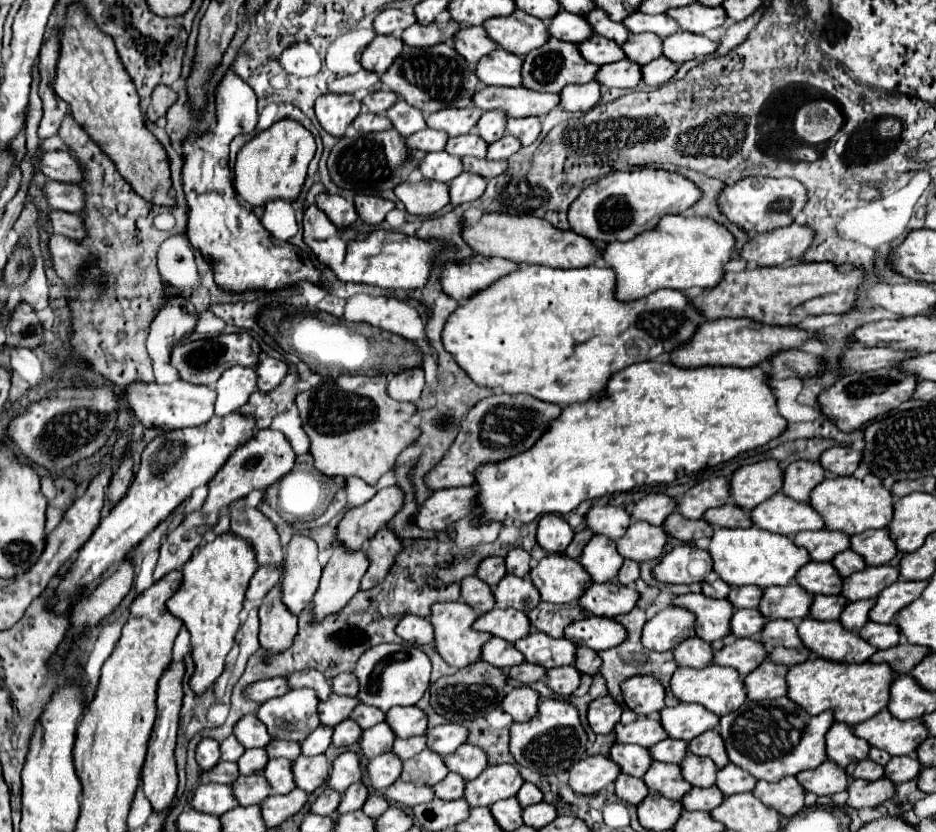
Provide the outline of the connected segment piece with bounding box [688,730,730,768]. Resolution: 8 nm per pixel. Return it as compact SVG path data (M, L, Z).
M706 730L704 734L690 740L688 742L688 752L696 754L696 756L712 758L712 762L718 768L724 768L730 762L728 756L726 756L726 748L722 744L722 738L720 738L720 734L716 730Z

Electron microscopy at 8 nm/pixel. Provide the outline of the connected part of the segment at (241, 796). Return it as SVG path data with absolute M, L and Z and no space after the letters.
M250 774L250 776L238 776L232 782L232 794L240 806L250 806L260 804L270 794L270 788L266 780L262 780L262 776Z

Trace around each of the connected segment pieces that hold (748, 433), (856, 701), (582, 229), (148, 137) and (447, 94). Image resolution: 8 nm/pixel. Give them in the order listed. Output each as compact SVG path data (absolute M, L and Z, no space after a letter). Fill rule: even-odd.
M650 360L632 364L612 376L608 396L570 404L562 410L562 420L522 456L490 464L478 472L478 502L482 504L484 522L504 522L506 518L524 524L542 514L568 514L584 500L604 494L628 492L648 484L670 484L678 476L690 476L704 468L732 460L740 452L748 452L768 444L786 430L788 422L780 416L776 396L770 388L770 376L760 366L700 366L678 368L672 362Z
M810 656L806 662L796 664L788 670L786 696L812 716L824 710L832 710L836 722L856 726L886 708L892 678L894 672L888 664L834 664L818 656Z
M638 168L632 172L612 172L598 182L586 186L582 194L572 202L568 220L570 228L594 242L626 242L640 232L652 230L666 214L684 214L702 198L702 190L678 172ZM592 234L614 234L606 238L594 238Z
M70 4L66 10L54 90L66 104L70 104L78 124L82 124L82 128L106 148L106 154L114 160L118 172L140 196L146 196L146 200L156 204L174 204L174 198L168 196L172 186L168 158L162 144L144 124L140 96L134 82L114 48L114 40L100 32L96 22L90 20L88 12L82 8L82 4Z
M436 44L430 48L404 46L402 54L380 76L380 80L396 96L424 112L424 116L442 108L466 108L472 104L470 96L480 88L480 80L474 76L474 64L466 64L450 44Z

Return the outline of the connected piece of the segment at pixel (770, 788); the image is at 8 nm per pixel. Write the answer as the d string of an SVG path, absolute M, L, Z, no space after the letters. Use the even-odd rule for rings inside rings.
M786 776L780 782L756 782L752 794L768 808L774 808L780 816L794 816L804 808L804 794L798 788L794 776Z

